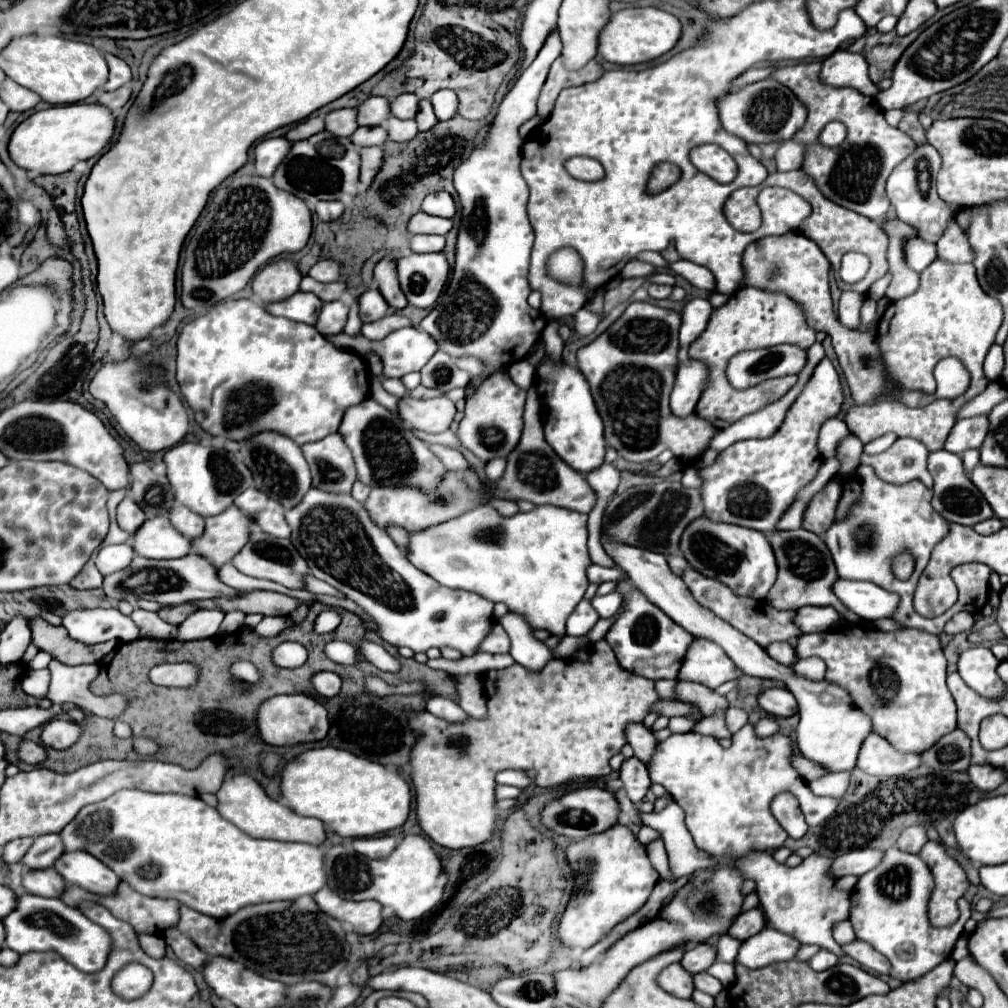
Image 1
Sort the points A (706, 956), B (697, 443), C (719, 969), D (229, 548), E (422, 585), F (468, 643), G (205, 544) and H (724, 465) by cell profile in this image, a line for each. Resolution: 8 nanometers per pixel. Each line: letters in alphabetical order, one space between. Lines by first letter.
A
B
C
D G
E F
H

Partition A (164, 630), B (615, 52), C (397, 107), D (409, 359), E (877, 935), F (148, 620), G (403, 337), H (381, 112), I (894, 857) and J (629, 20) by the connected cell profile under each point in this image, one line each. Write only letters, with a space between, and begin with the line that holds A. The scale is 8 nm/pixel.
A F
B J
C
D G
E I
H

